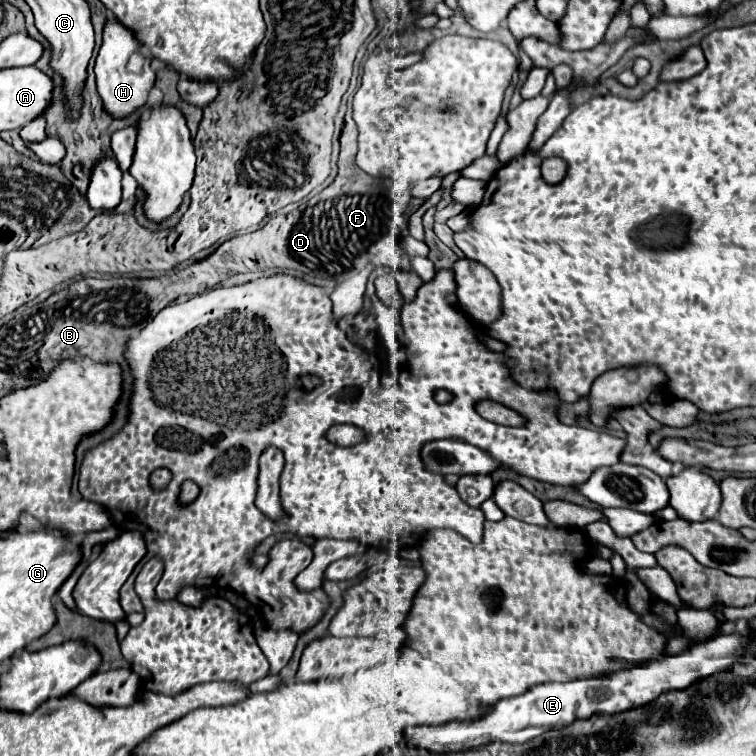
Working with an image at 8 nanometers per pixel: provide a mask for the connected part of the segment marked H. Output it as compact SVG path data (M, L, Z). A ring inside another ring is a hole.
M115 18L107 22L105 32L103 32L103 44L99 48L97 62L95 62L95 76L97 76L97 90L103 100L103 108L113 118L127 118L135 114L139 108L147 104L149 94L155 88L155 72L149 66L151 58L147 56L143 58L143 68L139 74L131 72L127 66L131 56L139 52L139 46L141 44L137 42L135 34L129 28L123 28L123 24L119 24Z

